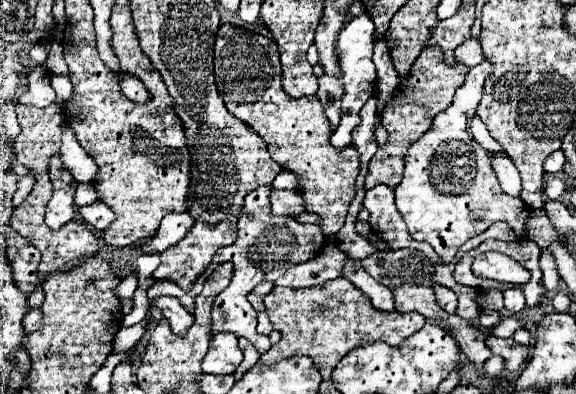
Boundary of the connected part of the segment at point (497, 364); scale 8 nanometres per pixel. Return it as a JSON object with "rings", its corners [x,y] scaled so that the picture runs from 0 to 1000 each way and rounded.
{"rings":[[[852,904],[845,919],[842,919],[842,944],[849,954],[863,954],[870,939],[877,934],[877,919],[870,904]]]}

